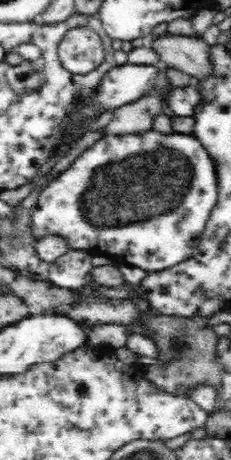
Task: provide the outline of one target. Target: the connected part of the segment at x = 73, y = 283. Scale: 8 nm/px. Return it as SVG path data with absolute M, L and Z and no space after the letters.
M68 249L49 266L48 281L62 288L76 290L87 284L85 277L94 268L92 255L85 250Z

